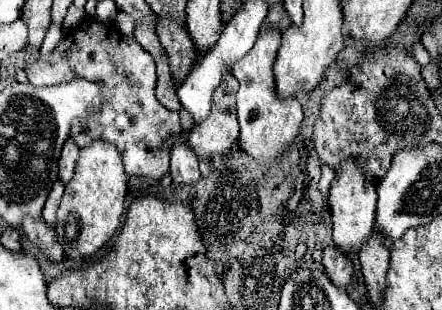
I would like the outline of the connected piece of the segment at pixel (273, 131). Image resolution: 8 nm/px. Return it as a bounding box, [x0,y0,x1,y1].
[231,27,303,163]

